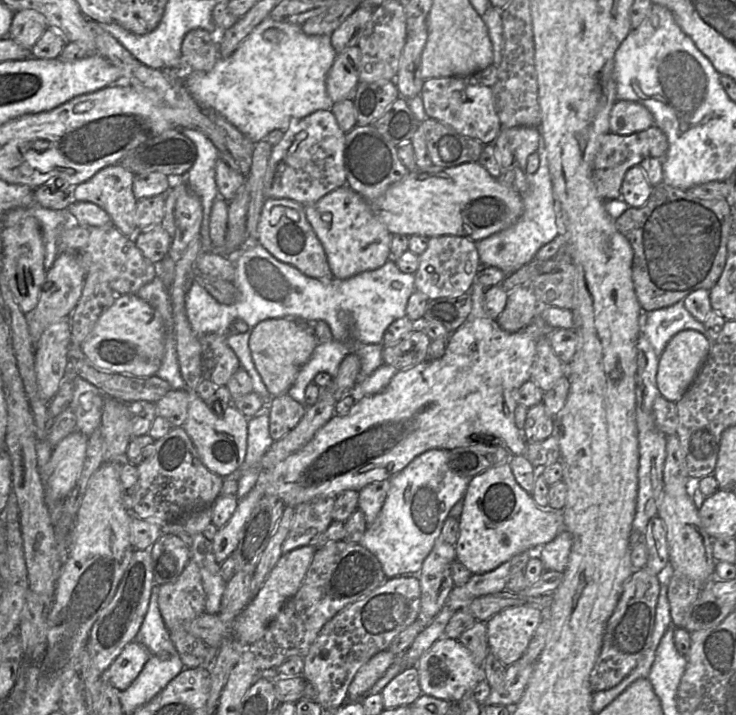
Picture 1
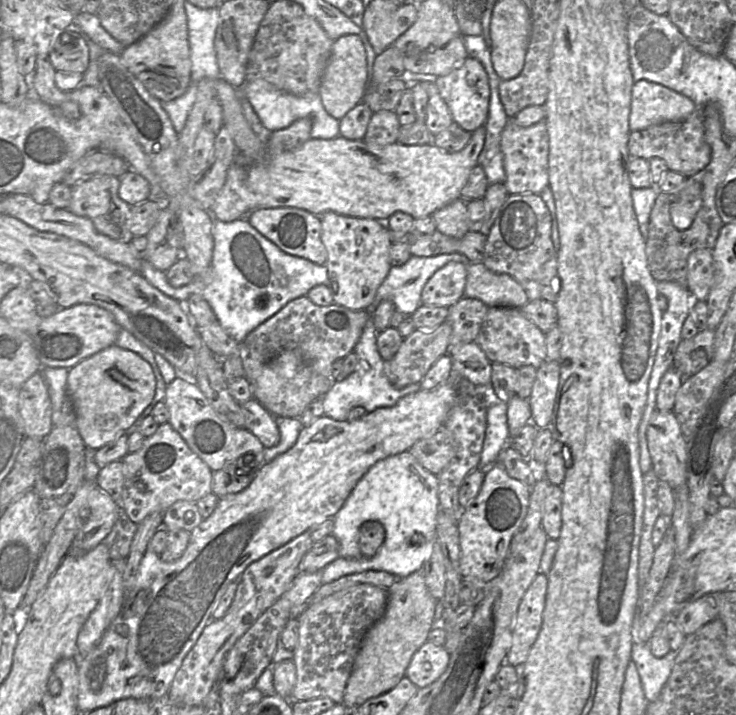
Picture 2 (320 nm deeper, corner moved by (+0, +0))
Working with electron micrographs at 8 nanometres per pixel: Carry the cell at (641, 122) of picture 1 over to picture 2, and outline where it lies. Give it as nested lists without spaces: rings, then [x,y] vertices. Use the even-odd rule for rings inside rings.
[[[635,81],[632,88],[630,131],[643,130],[664,122],[683,121],[699,108],[690,98],[661,84]]]

